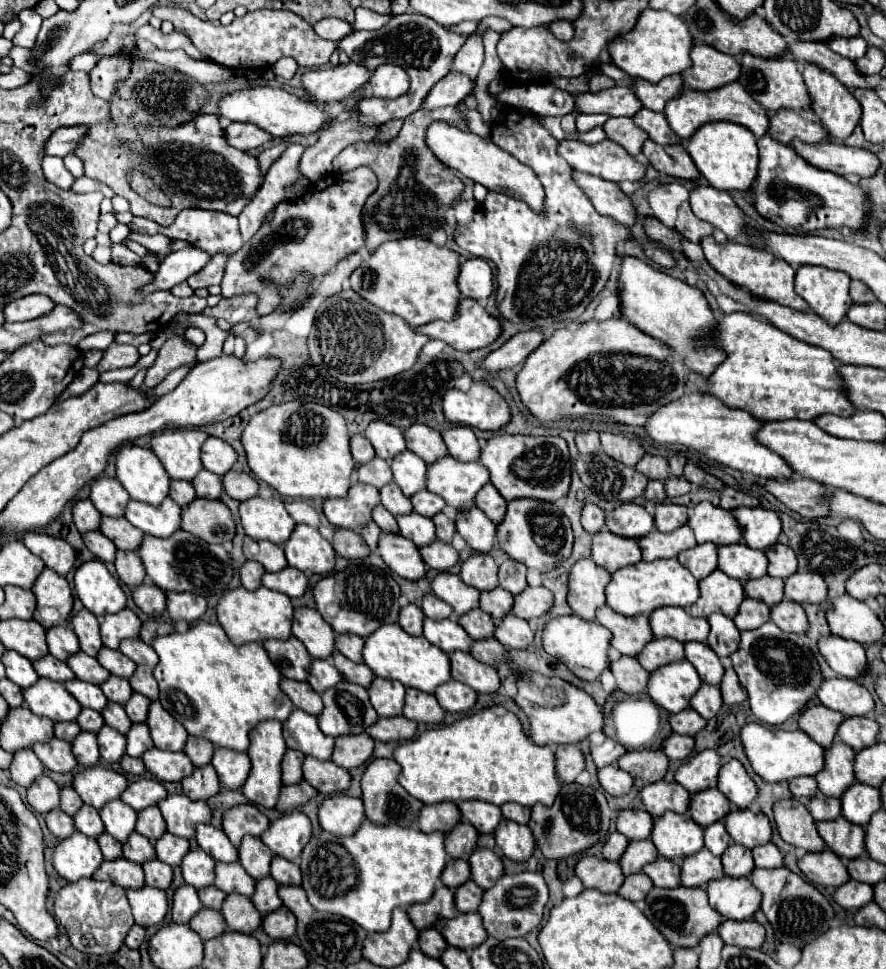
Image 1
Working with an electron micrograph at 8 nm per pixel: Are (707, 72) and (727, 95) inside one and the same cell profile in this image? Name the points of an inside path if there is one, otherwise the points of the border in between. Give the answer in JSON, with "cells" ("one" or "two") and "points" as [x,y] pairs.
{"cells":"two","points":[[684,87],[691,90],[708,92],[719,89],[721,86],[726,86],[729,82],[737,81]]}

